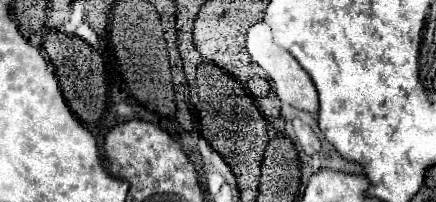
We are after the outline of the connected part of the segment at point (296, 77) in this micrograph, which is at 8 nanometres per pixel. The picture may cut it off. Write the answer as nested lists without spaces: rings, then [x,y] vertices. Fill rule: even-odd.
[[[264,20],[248,28],[248,48],[256,48],[256,54],[262,54],[262,70],[272,78],[272,84],[282,102],[290,102],[298,110],[318,110],[318,92],[316,92],[314,82],[310,80],[308,72],[296,62],[296,58],[288,50],[274,44],[272,32],[264,24]]]

